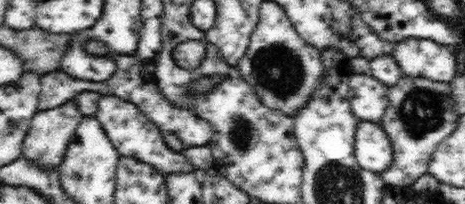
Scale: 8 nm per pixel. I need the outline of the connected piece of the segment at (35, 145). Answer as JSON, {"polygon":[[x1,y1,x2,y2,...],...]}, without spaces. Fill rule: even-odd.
{"polygon":[[72,99,70,102,64,102,62,106,52,107,50,110,39,110,34,115,29,126,29,132,26,133,22,143,22,156,44,168,54,168,54,166,58,168,64,160,68,145,82,118,83,116,80,116,80,112,74,106]]}

